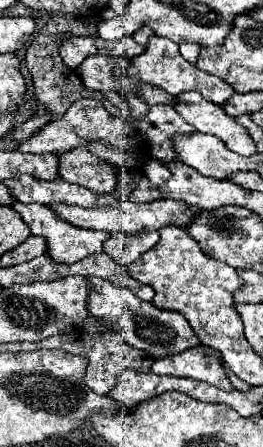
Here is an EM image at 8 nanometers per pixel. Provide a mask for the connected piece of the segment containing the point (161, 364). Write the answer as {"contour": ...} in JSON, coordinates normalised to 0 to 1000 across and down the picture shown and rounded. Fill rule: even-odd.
{"contour":[[[749,774],[734,783],[703,783],[665,792],[665,801],[605,801],[582,810],[582,837],[635,837],[635,841],[696,841],[734,846],[757,855],[810,859],[840,872],[886,872],[871,850],[856,846],[856,828],[833,814],[833,792],[795,783],[787,774]]]}

